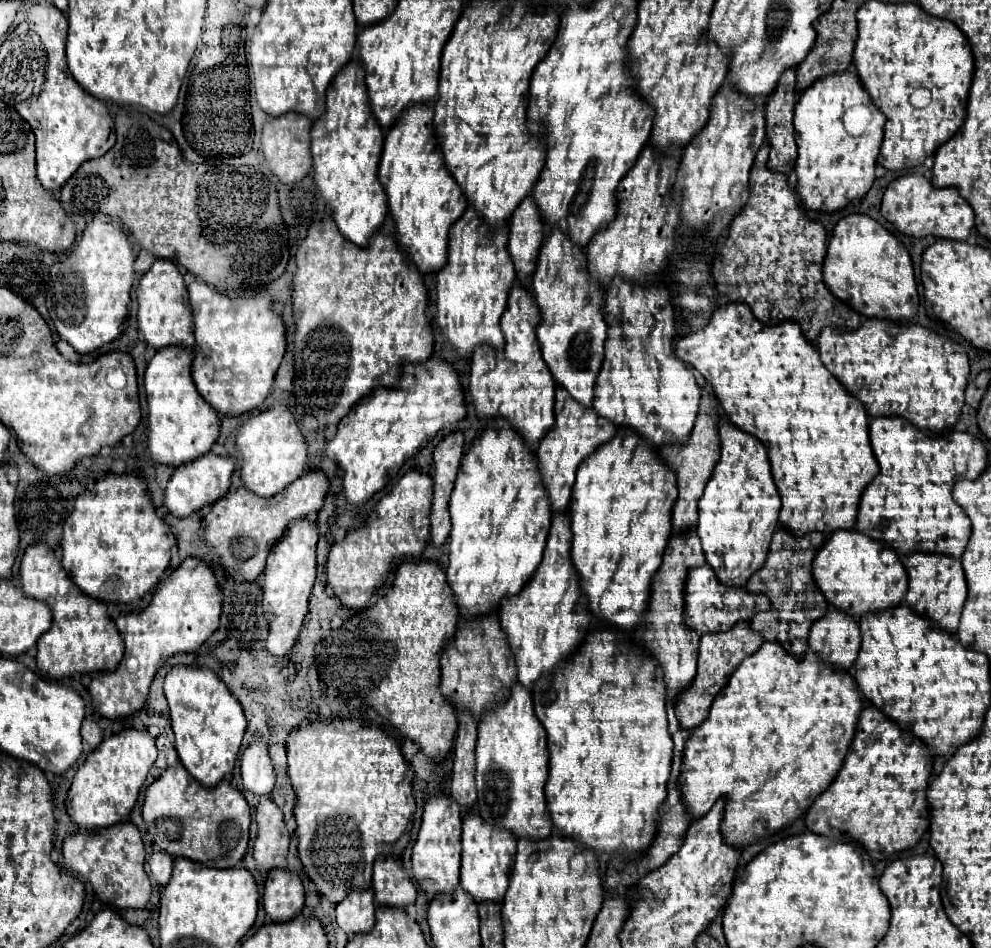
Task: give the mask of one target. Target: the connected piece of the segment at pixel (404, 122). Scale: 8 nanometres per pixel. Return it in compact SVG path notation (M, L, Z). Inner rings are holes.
M431 103L407 107L387 131L379 165L379 179L387 191L389 209L397 223L401 245L407 247L409 257L423 273L441 269L447 263L449 229L467 209L467 197L445 167L441 145L431 121Z

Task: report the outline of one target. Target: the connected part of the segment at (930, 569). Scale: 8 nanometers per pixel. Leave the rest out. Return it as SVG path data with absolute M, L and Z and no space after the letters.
M913 553L903 559L905 571L909 575L909 591L905 597L907 607L911 607L919 617L935 621L943 631L955 635L959 625L959 615L967 599L967 583L959 559L937 553Z

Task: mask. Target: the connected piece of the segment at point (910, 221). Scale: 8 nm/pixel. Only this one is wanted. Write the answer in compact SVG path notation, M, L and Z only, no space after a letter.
M903 175L895 181L889 183L889 187L883 193L883 201L881 201L881 215L903 235L909 237L927 237L927 235L935 235L941 239L955 239L955 241L965 241L973 229L973 209L971 205L961 199L961 195L957 193L957 189L937 189L931 185L931 181L927 181L923 175Z

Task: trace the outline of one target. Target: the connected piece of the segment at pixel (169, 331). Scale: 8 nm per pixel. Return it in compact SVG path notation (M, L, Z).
M157 259L151 269L141 277L137 287L137 303L139 303L139 329L149 345L155 349L167 347L167 345L181 345L181 347L193 347L195 335L193 335L193 315L191 315L191 303L189 293L183 281L183 275L179 267L171 261Z

